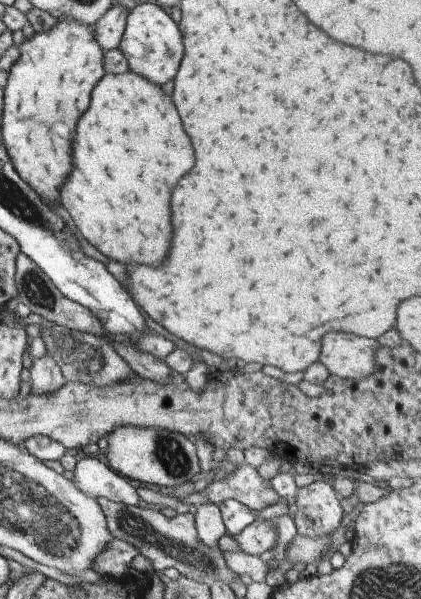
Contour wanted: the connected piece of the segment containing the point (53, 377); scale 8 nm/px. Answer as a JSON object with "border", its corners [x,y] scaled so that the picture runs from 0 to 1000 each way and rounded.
{"border":[[[109,588],[97,599],[83,599],[67,618],[74,651],[86,659],[116,659],[152,643],[143,614]]]}

